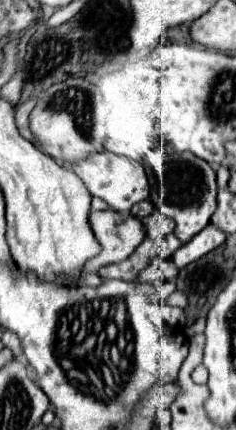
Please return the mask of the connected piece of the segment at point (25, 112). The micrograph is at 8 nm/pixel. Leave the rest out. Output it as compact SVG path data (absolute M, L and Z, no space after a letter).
M30 99L30 101L26 101L26 103L22 103L22 105L16 107L16 125L18 125L20 133L22 133L26 139L30 139L30 141L32 141L32 133L30 133L30 129L28 129L28 115L30 115L34 103L36 103L36 99Z

